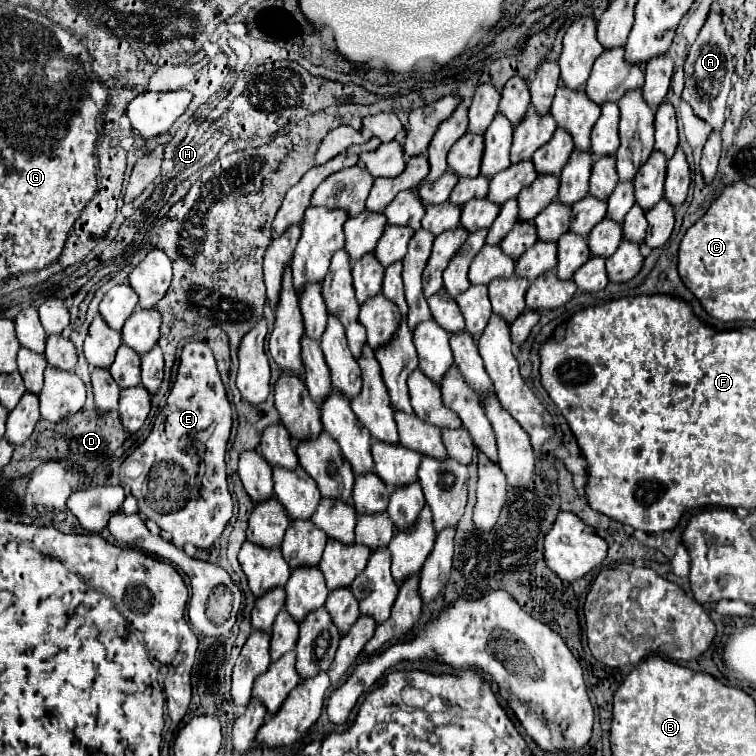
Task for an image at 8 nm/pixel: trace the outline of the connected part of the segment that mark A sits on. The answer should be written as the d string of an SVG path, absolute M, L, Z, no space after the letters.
M710 12L696 42L690 46L688 58L684 62L684 92L682 100L686 100L694 114L708 122L714 132L720 132L724 126L724 110L726 110L726 98L732 88L732 74L734 74L734 64L732 64L732 52L730 52L730 38L726 36L722 28L722 18L718 12Z

